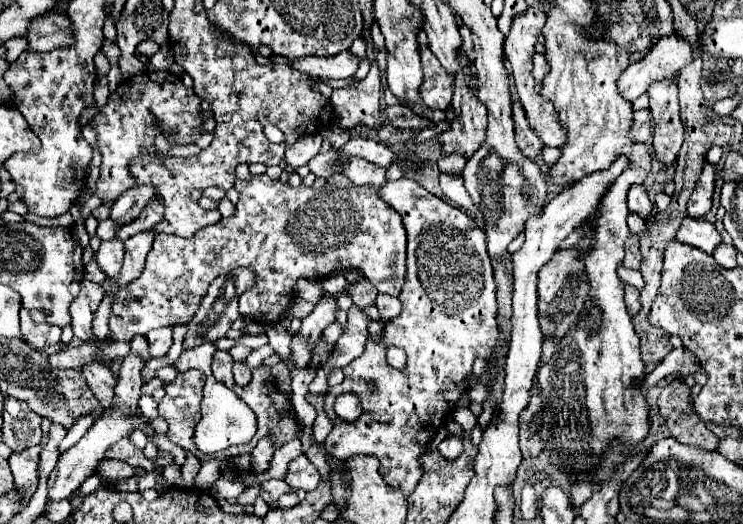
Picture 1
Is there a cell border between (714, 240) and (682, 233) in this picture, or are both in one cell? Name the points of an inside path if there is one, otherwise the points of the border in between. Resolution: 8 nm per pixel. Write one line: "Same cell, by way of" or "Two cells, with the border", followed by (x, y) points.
Same cell, by way of (698, 240)

